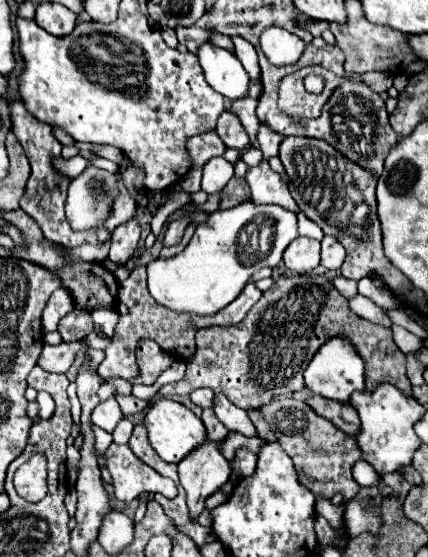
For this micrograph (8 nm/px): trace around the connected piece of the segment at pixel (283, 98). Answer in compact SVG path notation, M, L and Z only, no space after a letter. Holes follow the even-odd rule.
M314 65L304 67L292 75L286 75L278 83L278 109L290 117L318 117L322 111L322 105L328 101L332 91L340 85L340 77L336 77L332 71ZM316 73L324 77L324 89L322 93L310 93L304 87L304 77Z

